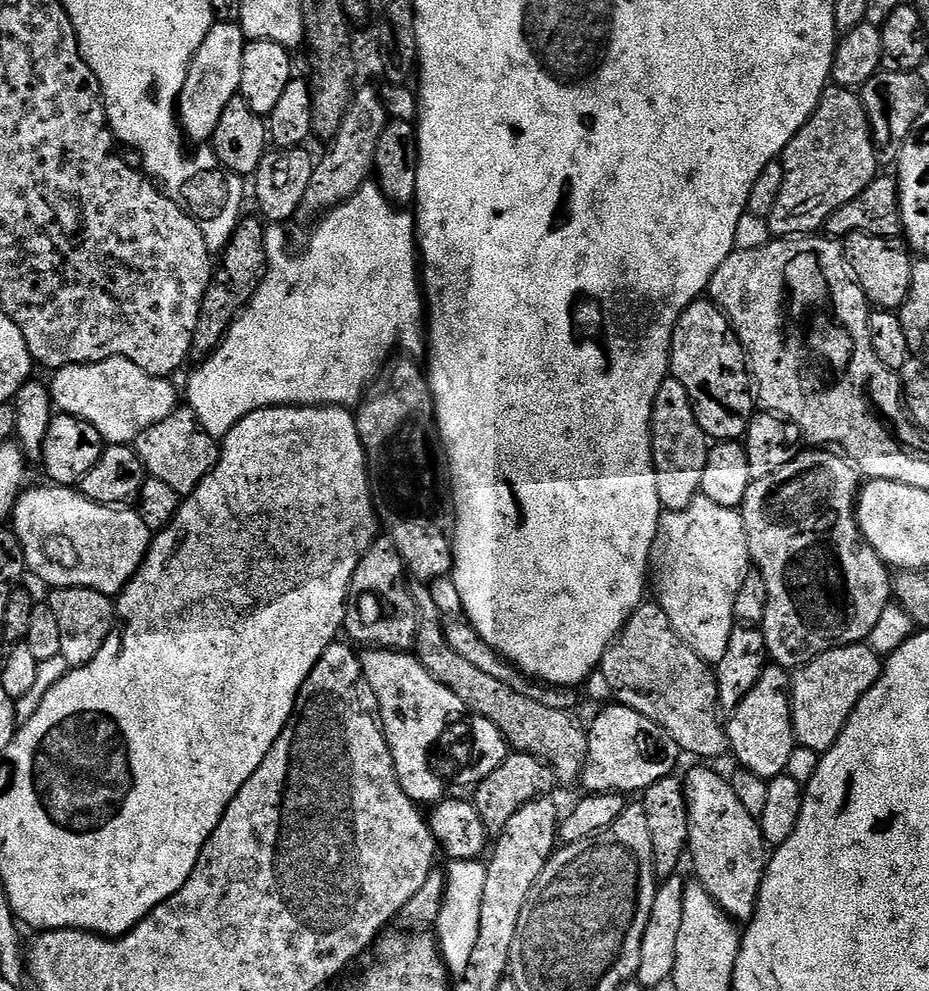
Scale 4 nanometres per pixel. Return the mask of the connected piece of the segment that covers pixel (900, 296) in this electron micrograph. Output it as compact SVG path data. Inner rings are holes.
M855 232L853 236L843 237L844 257L848 270L856 278L856 283L864 291L869 305L880 310L898 310L906 302L906 294L910 290L910 274L912 273L913 253L906 247L905 241L890 236L871 236L865 232Z

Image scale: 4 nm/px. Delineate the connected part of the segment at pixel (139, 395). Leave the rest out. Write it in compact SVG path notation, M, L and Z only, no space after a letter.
M111 356L102 362L93 364L71 364L65 368L55 369L51 373L50 391L52 394L52 407L57 413L65 416L73 416L82 422L90 422L94 430L108 444L135 445L136 439L150 426L162 422L178 406L176 400L176 388L171 383L171 379L162 376L151 376L146 374L134 362L127 360L125 356Z

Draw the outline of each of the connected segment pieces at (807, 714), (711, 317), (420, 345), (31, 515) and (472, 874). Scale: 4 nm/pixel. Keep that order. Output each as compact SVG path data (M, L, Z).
M867 643L847 644L805 664L791 677L792 729L799 747L825 753L842 734L858 702L878 682L882 656Z
M711 300L694 301L678 318L672 335L670 372L686 390L692 403L692 417L709 438L736 442L747 434L748 421L754 415L748 361L727 316Z
M369 182L362 185L358 194L354 194L343 204L327 213L313 227L316 229L313 230L308 245L305 246L304 252L298 253L297 256L292 256L291 250L288 249L288 236L280 228L283 227L272 226L264 233L268 251L268 271L264 273L264 281L260 283L259 290L252 295L252 301L248 303L247 308L232 321L220 345L205 359L209 360L188 380L187 403L196 411L196 416L203 428L218 442L223 441L224 437L230 434L232 427L242 422L242 418L246 418L246 414L254 414L254 410L281 406L355 405L367 393L368 385L380 375L380 369L385 367L386 361L397 351L395 348L399 344L404 347L401 349L408 354L417 354L416 352L422 351L423 348L425 351L426 348L426 296L422 291L422 272L418 267L416 217L411 211L389 200L381 192L379 184Z
M47 486L48 488L25 487L17 499L10 517L11 527L20 548L24 551L24 563L27 571L32 572L53 588L89 588L98 590L98 594L119 597L134 574L142 566L144 555L152 544L153 533L142 522L139 511L127 507L107 508L86 498L83 492L72 486Z
M453 860L447 866L444 901L434 925L434 935L449 973L459 974L466 970L466 966L470 966L470 953L478 943L478 922L482 919L482 886L486 886L486 867L480 860Z

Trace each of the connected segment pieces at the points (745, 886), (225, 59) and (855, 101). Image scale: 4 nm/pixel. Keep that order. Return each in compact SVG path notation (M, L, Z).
M712 766L692 768L688 777L683 777L684 794L688 797L688 847L687 855L692 856L692 868L696 871L695 879L718 902L718 906L726 915L737 922L747 922L756 912L756 903L760 897L760 887L764 881L766 867L766 845L760 829L760 821L751 816L738 802L738 794L734 794L731 783L724 780L712 769Z
M216 22L213 28L203 33L196 57L188 67L186 82L180 91L178 101L178 123L183 135L198 142L211 141L218 122L222 119L222 110L240 91L242 82L242 54L246 37L236 22Z
M839 86L825 91L806 126L784 147L782 163L782 190L776 208L767 217L769 233L776 238L819 233L834 210L858 198L878 175L876 147L859 95Z

